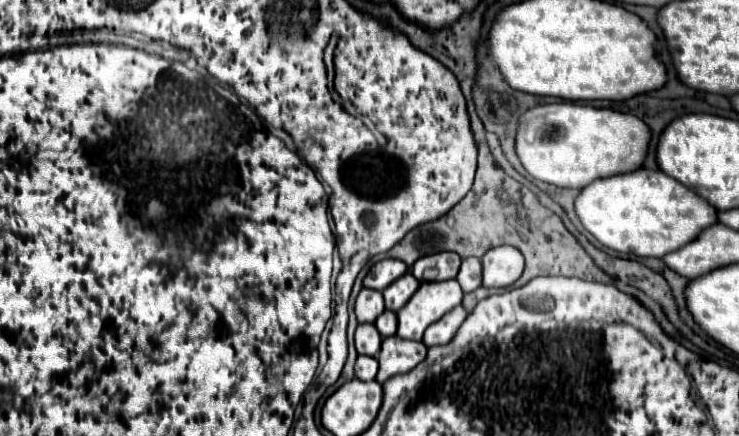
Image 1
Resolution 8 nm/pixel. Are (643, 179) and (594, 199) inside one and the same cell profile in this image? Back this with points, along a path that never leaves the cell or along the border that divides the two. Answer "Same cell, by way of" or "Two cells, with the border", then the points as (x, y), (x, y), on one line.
Same cell, by way of (618, 184)

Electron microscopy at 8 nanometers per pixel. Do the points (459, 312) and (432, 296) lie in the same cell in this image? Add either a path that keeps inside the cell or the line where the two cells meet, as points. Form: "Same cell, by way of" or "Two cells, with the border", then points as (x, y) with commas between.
Two cells, with the border (422, 342), (427, 327), (442, 319), (455, 307), (462, 305)

